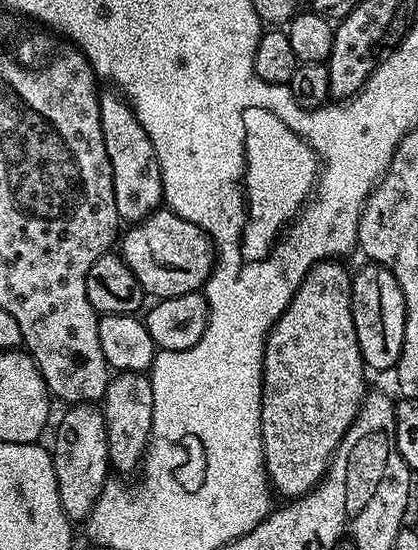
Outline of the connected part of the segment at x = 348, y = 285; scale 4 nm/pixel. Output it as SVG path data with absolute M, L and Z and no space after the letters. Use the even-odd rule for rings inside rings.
M343 261L320 262L304 277L286 312L272 325L264 349L264 460L275 485L278 490L280 485L288 500L299 498L319 484L366 397L366 367L352 315L352 274L340 262Z

